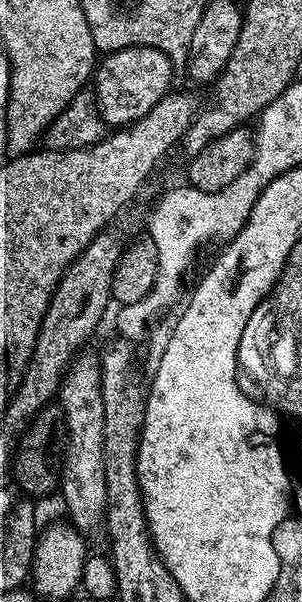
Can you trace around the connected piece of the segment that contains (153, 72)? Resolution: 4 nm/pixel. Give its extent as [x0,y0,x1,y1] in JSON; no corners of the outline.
[95,48,175,128]

